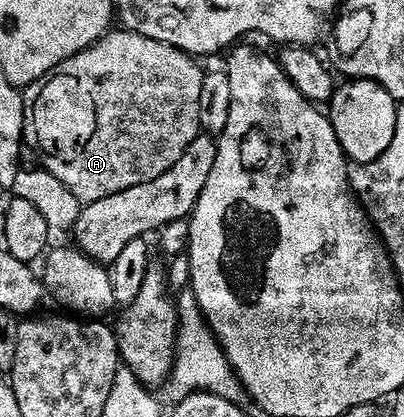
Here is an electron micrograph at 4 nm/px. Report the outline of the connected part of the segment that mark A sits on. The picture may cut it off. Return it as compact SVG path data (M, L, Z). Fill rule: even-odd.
M124 29L110 30L109 34L100 39L95 46L81 51L75 57L60 63L53 71L49 71L39 81L24 88L25 96L25 143L37 150L41 158L40 166L51 172L78 197L82 205L88 205L95 201L103 201L115 193L123 193L127 189L135 189L135 185L147 185L147 181L155 181L155 177L163 177L187 153L187 149L195 142L197 136L202 134L199 121L199 97L203 94L203 77L205 71L197 68L198 60L172 47L166 43L160 43L154 39L143 37L134 31Z

